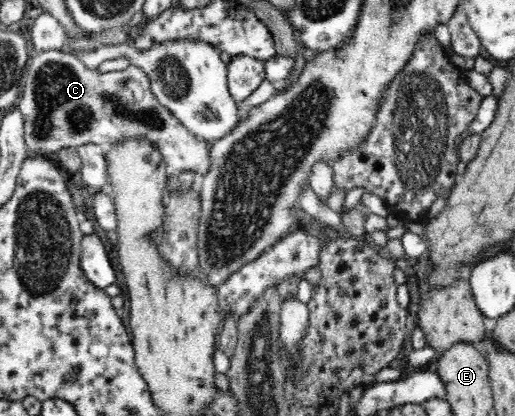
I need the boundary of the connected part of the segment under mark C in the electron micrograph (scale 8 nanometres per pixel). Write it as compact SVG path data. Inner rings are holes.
M60 50L39 51L35 56L28 59L26 73L23 73L23 93L16 107L24 114L25 130L23 138L26 148L26 155L24 155L25 160L30 159L30 157L40 157L40 155L42 157L55 158L59 151L68 149L68 147L77 148L80 147L80 145L86 145L86 143L107 146L126 136L136 135L144 136L148 138L154 146L158 146L158 150L162 152L162 156L164 156L164 160L166 160L166 165L168 165L170 171L189 171L190 173L196 173L198 178L201 178L210 171L210 165L212 165L212 158L210 158L211 148L206 144L206 140L202 140L193 133L190 133L175 117L170 115L170 112L166 110L166 108L158 103L158 100L156 100L152 92L150 92L150 82L147 80L145 73L142 73L142 71L133 65L129 65L120 71L96 73L95 69L86 69L86 66L76 56L62 53Z

